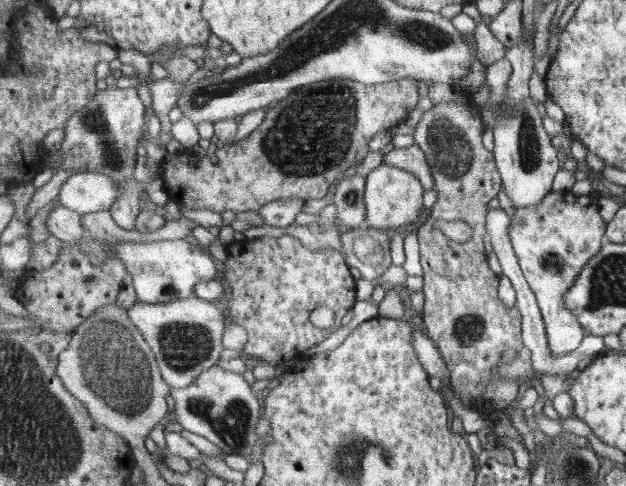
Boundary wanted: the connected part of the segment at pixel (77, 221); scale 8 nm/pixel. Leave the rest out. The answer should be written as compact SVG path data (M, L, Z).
M59 202L56 208L49 213L47 230L62 243L78 242L80 239L84 239L82 217L79 213L70 211Z

